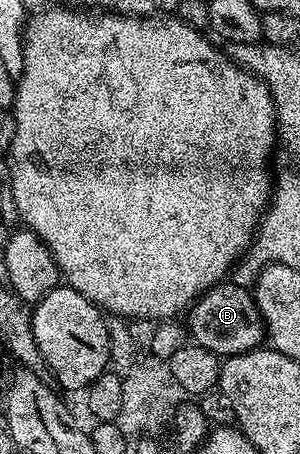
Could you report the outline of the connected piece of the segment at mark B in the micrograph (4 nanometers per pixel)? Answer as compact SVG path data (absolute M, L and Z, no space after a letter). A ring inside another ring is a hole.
M223 280L217 286L211 286L189 307L189 314L189 337L197 345L219 356L257 350L267 337L265 320L258 310L257 300L253 293L245 286L237 286L232 280Z

